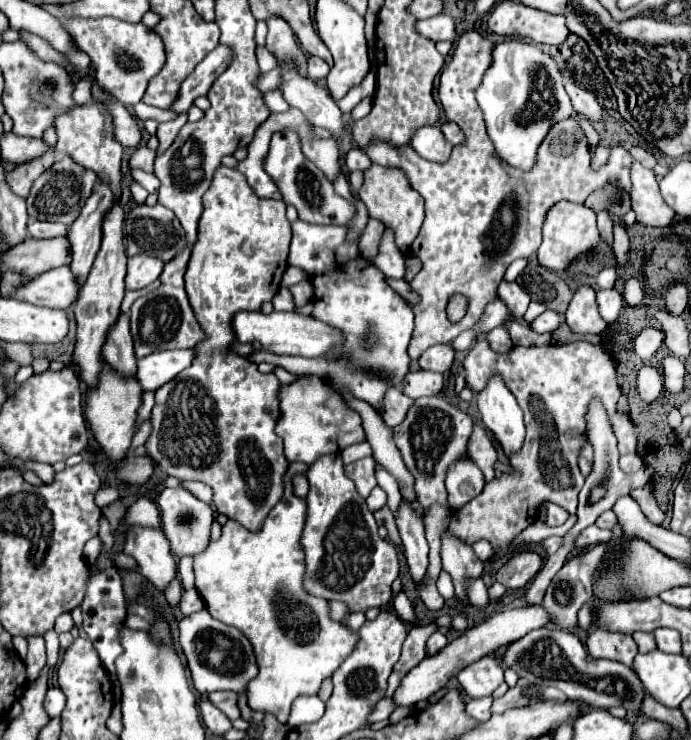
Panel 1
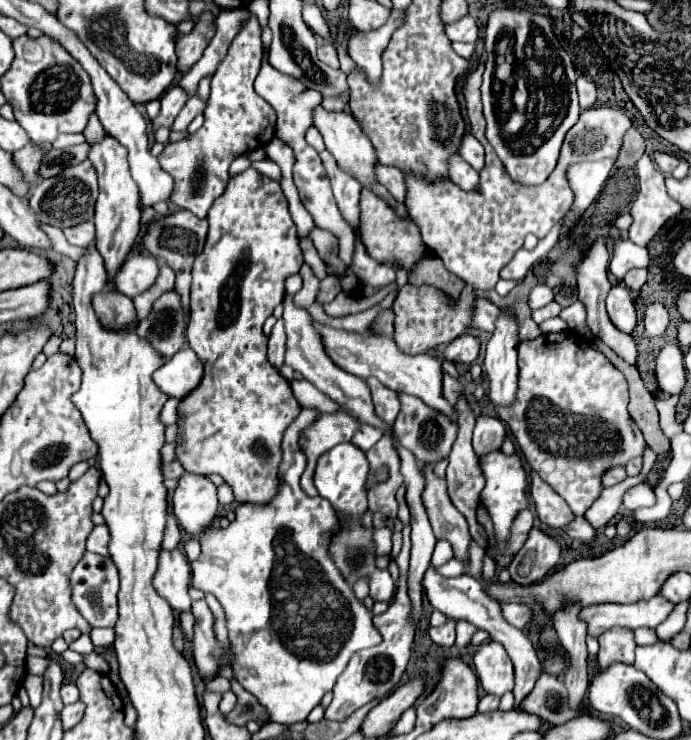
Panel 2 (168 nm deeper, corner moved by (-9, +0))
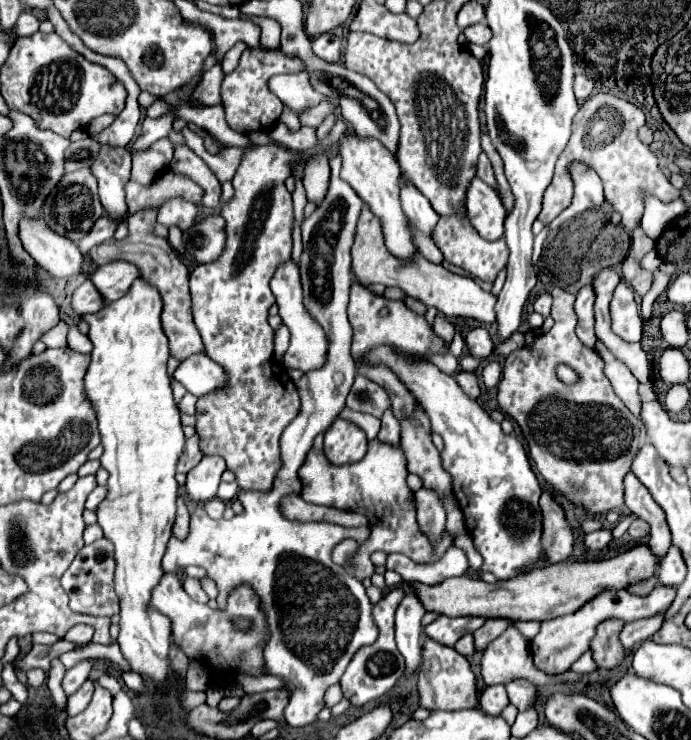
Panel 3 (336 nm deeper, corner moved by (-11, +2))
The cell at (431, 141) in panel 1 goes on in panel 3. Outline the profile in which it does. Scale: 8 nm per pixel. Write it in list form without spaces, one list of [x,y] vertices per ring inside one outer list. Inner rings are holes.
[[[480,178],[472,180],[472,188],[468,188],[468,218],[470,224],[484,240],[500,240],[504,234],[504,218],[506,210],[498,198],[498,194],[484,184]]]

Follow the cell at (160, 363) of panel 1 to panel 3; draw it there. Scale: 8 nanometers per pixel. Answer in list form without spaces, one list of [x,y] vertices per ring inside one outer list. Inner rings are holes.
[[[196,354],[180,362],[174,378],[182,382],[184,388],[194,396],[206,396],[218,388],[222,390],[224,384],[228,384],[228,374],[224,368],[210,360],[206,354]]]

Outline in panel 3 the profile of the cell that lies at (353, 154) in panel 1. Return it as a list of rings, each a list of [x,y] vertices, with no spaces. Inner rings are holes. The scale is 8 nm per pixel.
[[[402,184],[402,208],[404,208],[404,214],[410,218],[412,226],[424,234],[432,234],[434,226],[438,224],[438,214],[432,210],[430,202],[426,196],[420,194],[420,190],[408,186],[408,184]]]

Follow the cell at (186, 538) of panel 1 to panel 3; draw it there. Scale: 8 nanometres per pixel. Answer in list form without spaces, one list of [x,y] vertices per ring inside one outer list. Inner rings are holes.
[[[204,456],[196,468],[192,468],[188,472],[188,480],[186,480],[186,490],[192,502],[208,502],[212,498],[216,498],[216,490],[220,484],[220,476],[226,470],[226,462],[222,456]]]

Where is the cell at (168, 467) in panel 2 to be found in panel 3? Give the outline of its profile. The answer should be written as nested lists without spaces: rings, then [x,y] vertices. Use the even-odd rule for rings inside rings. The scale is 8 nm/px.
[[[194,434],[192,438],[186,440],[186,448],[184,448],[184,452],[180,456],[180,462],[178,462],[178,472],[190,472],[200,462],[202,450],[200,450],[198,442],[200,442],[198,434]]]

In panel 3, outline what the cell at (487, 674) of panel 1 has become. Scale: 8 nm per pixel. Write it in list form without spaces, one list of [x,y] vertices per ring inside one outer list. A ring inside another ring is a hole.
[[[510,624],[504,634],[500,634],[496,640],[492,640],[488,644],[488,648],[482,652],[482,678],[484,682],[490,684],[508,684],[516,678],[526,678],[530,682],[534,682],[536,686],[550,686],[550,684],[574,684],[580,682],[582,674],[576,674],[572,670],[566,670],[564,674],[544,674],[538,668],[534,668],[532,664],[532,652],[530,652],[530,642],[528,638],[514,626]]]

